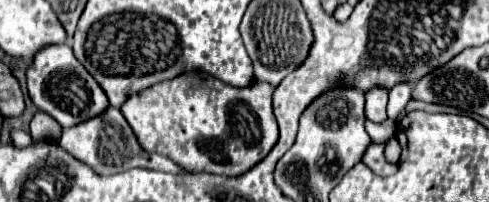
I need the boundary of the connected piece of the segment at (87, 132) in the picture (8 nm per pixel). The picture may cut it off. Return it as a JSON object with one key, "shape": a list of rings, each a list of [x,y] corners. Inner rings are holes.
{"shape":[[[110,106],[110,110],[106,110],[106,114],[102,114],[102,118],[90,118],[90,122],[82,122],[78,126],[72,126],[70,130],[74,130],[74,138],[66,140],[66,152],[70,152],[74,158],[82,160],[84,164],[92,166],[98,174],[118,174],[118,172],[124,172],[130,168],[148,168],[148,170],[152,168],[152,170],[170,172],[170,174],[182,172],[182,166],[178,166],[170,158],[142,150],[136,134],[128,126],[126,118],[114,106]]]}

